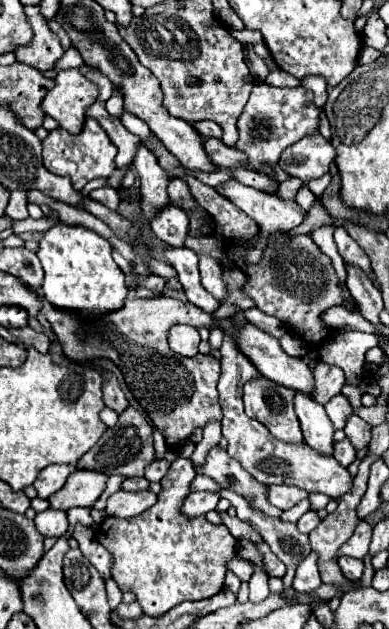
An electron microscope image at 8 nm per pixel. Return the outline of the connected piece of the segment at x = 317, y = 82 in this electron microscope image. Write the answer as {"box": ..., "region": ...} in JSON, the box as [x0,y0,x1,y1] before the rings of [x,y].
{"box":[302,76,328,108],"region":[[[306,76],[306,78],[302,78],[302,86],[314,92],[314,96],[316,96],[314,104],[318,108],[322,108],[326,104],[328,92],[326,92],[326,80],[322,76]]]}

